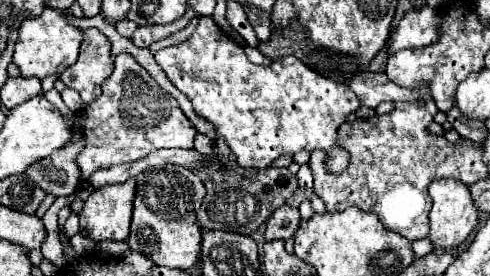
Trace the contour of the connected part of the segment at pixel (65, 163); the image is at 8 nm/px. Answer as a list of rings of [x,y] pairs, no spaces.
[[[84,141],[66,145],[64,149],[52,153],[46,161],[34,163],[26,175],[54,197],[66,197],[80,185],[80,169],[76,167],[76,155],[84,149]]]

